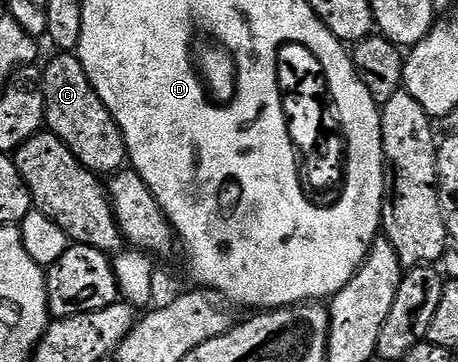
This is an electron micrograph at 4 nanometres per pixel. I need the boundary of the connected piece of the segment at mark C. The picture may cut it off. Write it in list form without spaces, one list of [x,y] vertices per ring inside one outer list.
[[[63,51],[55,57],[46,66],[41,69],[41,80],[43,82],[43,98],[45,99],[45,125],[73,155],[89,171],[97,175],[110,175],[117,172],[118,169],[124,168],[128,164],[127,144],[123,138],[123,132],[120,131],[119,125],[113,119],[109,107],[97,95],[93,83],[89,83],[89,75],[85,75],[85,67],[79,62],[78,56],[71,51]]]

